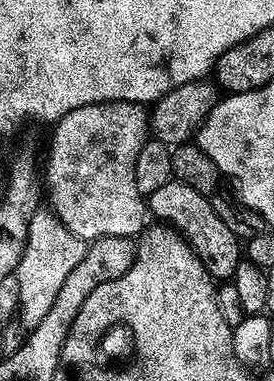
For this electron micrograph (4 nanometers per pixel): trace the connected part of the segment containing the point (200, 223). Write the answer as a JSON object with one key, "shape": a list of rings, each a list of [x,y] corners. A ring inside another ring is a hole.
{"shape":[[[172,179],[169,183],[165,183],[165,187],[153,191],[151,196],[146,198],[146,202],[150,216],[156,222],[183,234],[187,244],[191,246],[197,259],[201,259],[205,271],[209,271],[211,277],[234,278],[241,263],[241,242],[237,235],[233,235],[233,231],[229,231],[225,219],[217,215],[212,198],[208,194],[193,191],[193,187]]]}

